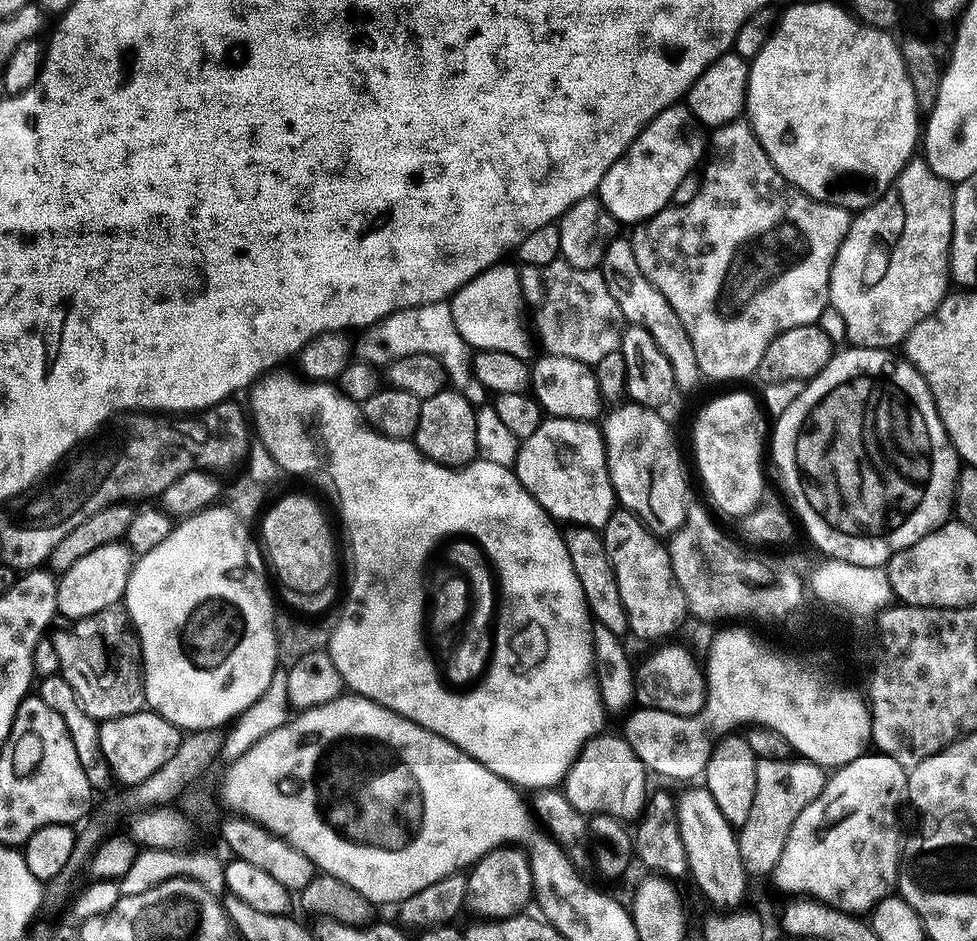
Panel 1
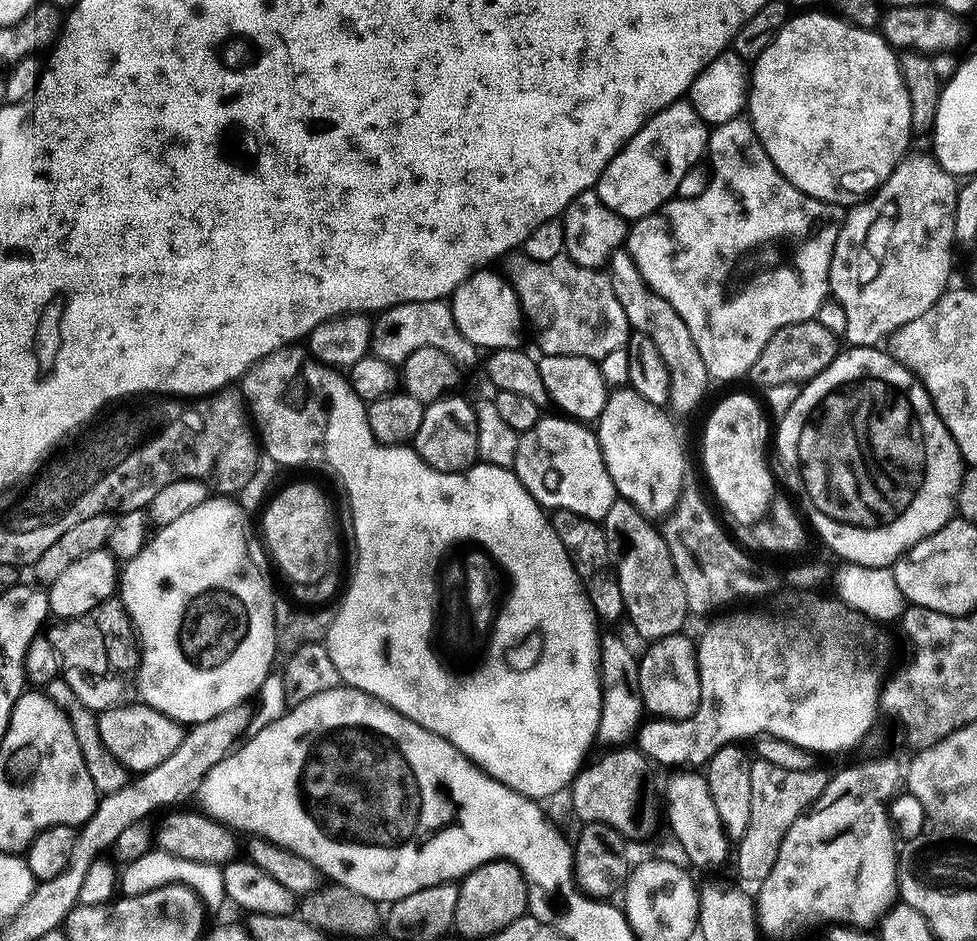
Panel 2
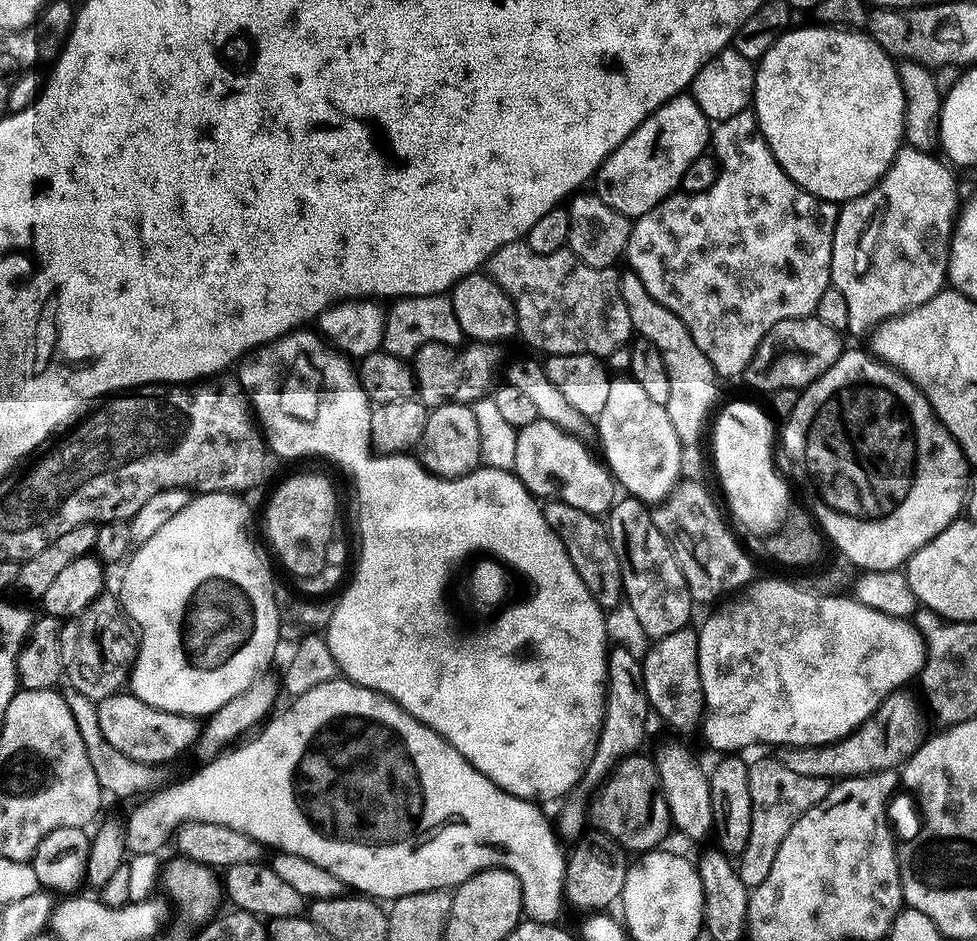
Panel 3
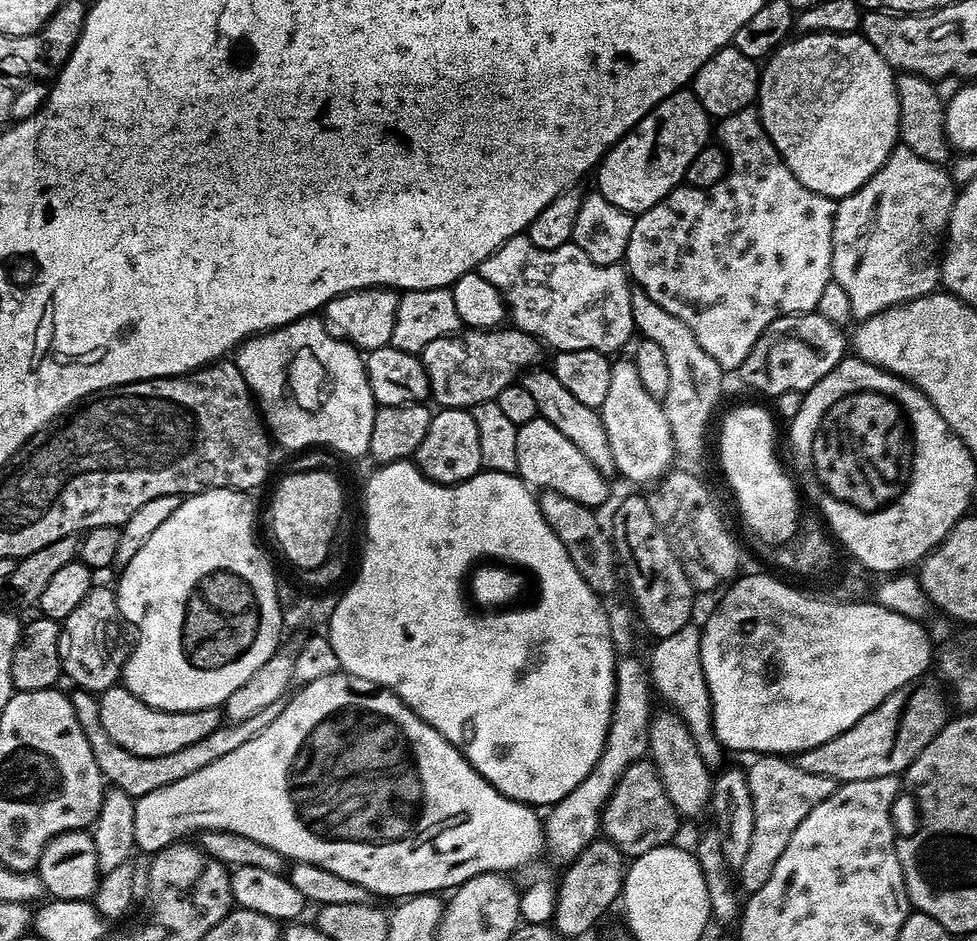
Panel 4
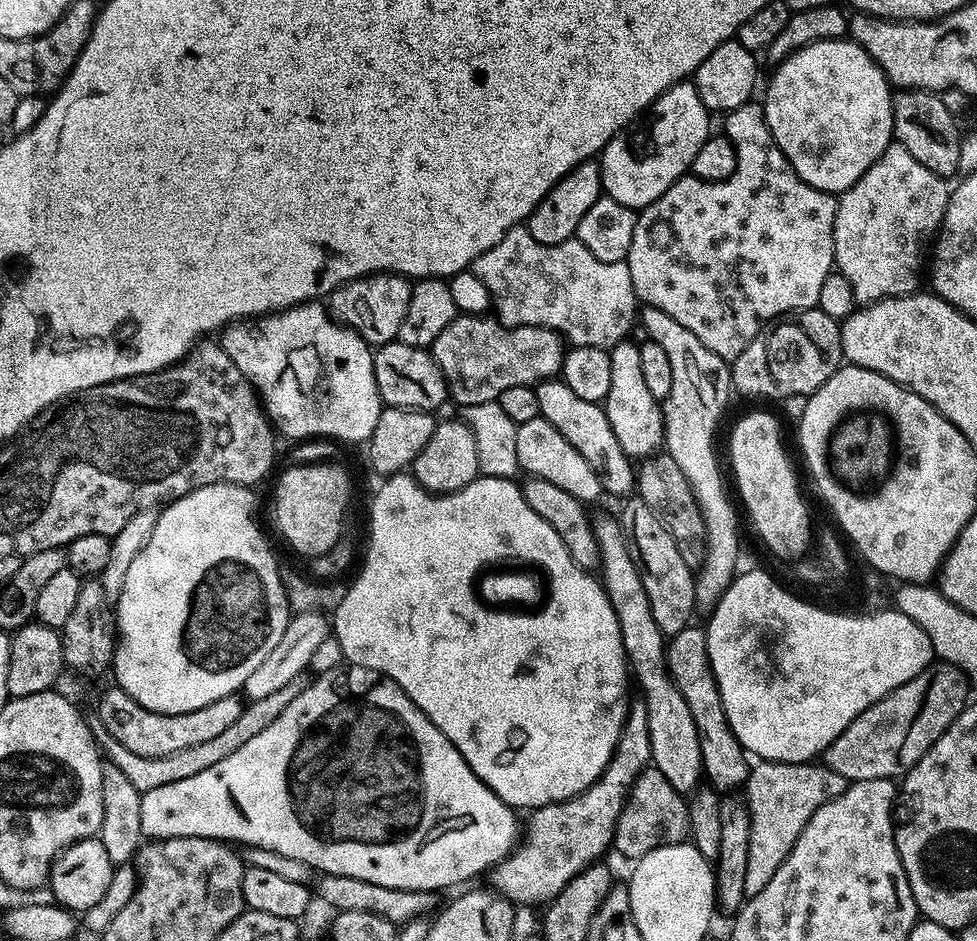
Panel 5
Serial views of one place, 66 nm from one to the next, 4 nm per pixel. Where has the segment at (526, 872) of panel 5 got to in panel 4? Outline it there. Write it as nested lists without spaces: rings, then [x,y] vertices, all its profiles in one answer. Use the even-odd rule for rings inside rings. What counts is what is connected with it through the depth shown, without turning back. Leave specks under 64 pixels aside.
[[[621,655],[616,662],[614,670],[614,702],[612,703],[612,717],[606,734],[606,742],[594,770],[586,774],[586,778],[566,798],[559,800],[557,804],[547,809],[548,817],[543,817],[544,839],[546,852],[550,857],[567,866],[590,846],[592,840],[601,835],[600,816],[604,812],[606,802],[614,790],[614,786],[622,778],[622,774],[634,762],[645,759],[649,755],[648,735],[654,715],[652,700],[654,701],[654,689],[648,675],[648,666],[643,659],[636,656]]]

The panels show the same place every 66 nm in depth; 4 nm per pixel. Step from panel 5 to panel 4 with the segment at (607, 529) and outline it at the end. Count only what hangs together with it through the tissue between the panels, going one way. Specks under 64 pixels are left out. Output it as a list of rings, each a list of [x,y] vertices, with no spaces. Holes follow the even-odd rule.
[[[671,710],[663,711],[657,711],[652,718],[648,735],[650,759],[656,765],[670,802],[681,817],[696,816],[703,808],[705,811],[709,807],[714,776],[702,754],[698,754],[698,746],[688,733],[684,721]]]

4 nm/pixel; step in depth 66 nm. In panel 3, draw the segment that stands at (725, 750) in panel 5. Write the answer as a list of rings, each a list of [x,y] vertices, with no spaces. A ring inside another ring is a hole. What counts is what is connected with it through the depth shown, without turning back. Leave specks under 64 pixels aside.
[[[691,627],[678,630],[674,634],[659,637],[649,647],[642,661],[644,666],[644,693],[649,709],[656,712],[668,724],[676,728],[688,728],[703,717],[704,682],[702,657],[698,654],[699,635]]]

